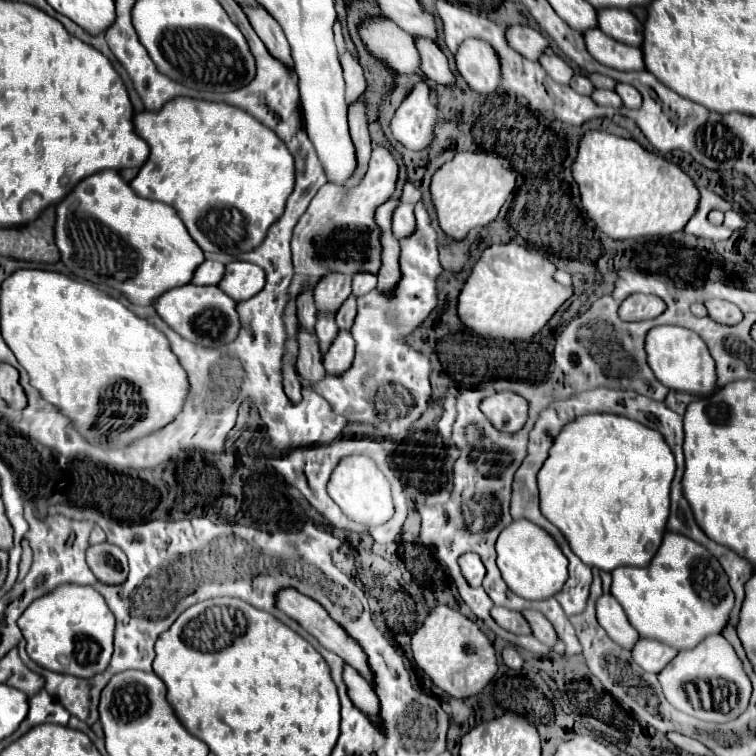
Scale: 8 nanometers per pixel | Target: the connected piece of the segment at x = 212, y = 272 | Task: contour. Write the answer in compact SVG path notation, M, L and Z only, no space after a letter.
M204 261L198 265L192 277L192 285L216 285L224 275L224 265L220 261Z

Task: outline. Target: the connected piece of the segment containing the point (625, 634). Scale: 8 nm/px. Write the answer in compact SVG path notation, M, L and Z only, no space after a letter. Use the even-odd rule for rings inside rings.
M602 595L596 601L596 617L612 641L616 641L624 649L634 647L634 643L638 641L640 635L630 625L626 613L620 609L620 603L612 595Z

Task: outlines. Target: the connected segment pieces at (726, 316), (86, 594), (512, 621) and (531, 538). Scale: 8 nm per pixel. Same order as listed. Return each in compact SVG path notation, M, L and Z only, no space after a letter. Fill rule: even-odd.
M710 299L710 301L706 301L706 307L708 307L708 317L712 317L714 321L724 323L724 325L738 325L744 317L742 311L730 301Z
M64 583L54 591L32 601L20 615L18 627L28 641L26 651L32 661L44 669L90 679L102 673L112 657L114 643L114 615L110 613L104 597L88 585Z
M494 607L490 611L490 615L502 629L506 629L506 631L512 629L510 633L514 633L514 635L530 635L530 625L518 611L510 611L506 607ZM514 629L518 629L518 631L514 631Z
M512 521L496 541L498 553L498 569L506 581L506 585L520 597L530 601L548 599L562 589L568 577L568 561L554 543L554 539L530 521Z

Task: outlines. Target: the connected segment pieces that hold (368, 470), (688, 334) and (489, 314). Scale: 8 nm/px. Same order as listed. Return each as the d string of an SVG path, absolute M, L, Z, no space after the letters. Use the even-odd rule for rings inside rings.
M348 455L348 457L340 459L334 473L330 475L328 495L346 513L346 517L350 517L352 521L362 523L366 527L382 525L394 515L390 483L382 475L382 471L376 467L376 463L366 455Z
M658 325L646 333L646 361L658 381L668 389L706 395L716 387L716 369L714 359L710 357L706 343L690 329L678 325Z
M516 243L506 245L490 245L482 251L480 259L474 263L470 277L464 281L464 287L458 293L458 317L460 321L474 333L492 339L506 339L506 341L530 341L554 315L554 311L574 293L572 285L564 287L552 279L554 265L542 255L542 251L528 251Z

